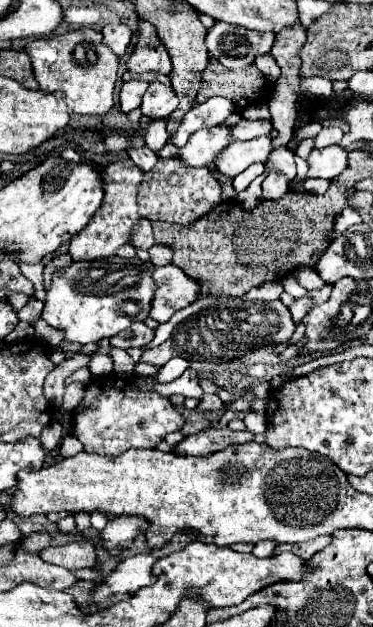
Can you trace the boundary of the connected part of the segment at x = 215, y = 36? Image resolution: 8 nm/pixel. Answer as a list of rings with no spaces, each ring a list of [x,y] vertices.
[[[215,22],[207,32],[207,50],[223,66],[231,70],[253,64],[259,54],[267,54],[273,46],[275,34],[247,30],[243,26],[231,26],[227,22]]]

